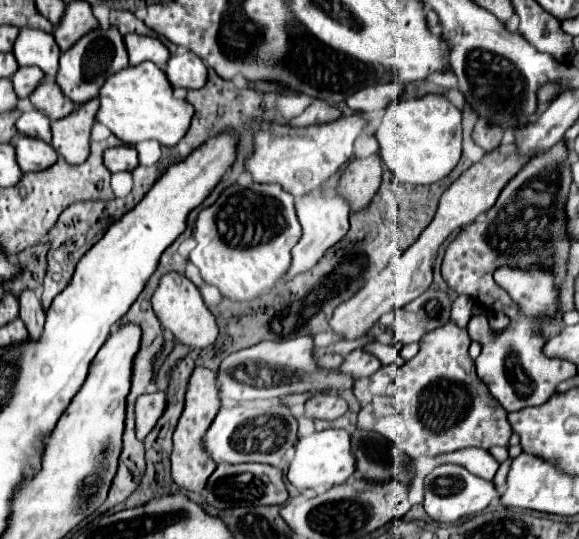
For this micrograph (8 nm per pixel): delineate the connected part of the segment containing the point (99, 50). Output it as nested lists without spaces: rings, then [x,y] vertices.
[[[110,26],[108,30],[96,28],[96,30],[88,32],[88,34],[84,34],[70,50],[62,52],[56,82],[62,88],[62,92],[74,104],[82,104],[82,102],[86,102],[90,98],[96,98],[100,86],[104,84],[104,80],[108,76],[112,76],[114,72],[126,68],[126,66],[128,66],[128,54],[126,54],[124,38],[118,32],[118,28],[114,28],[114,26]]]

